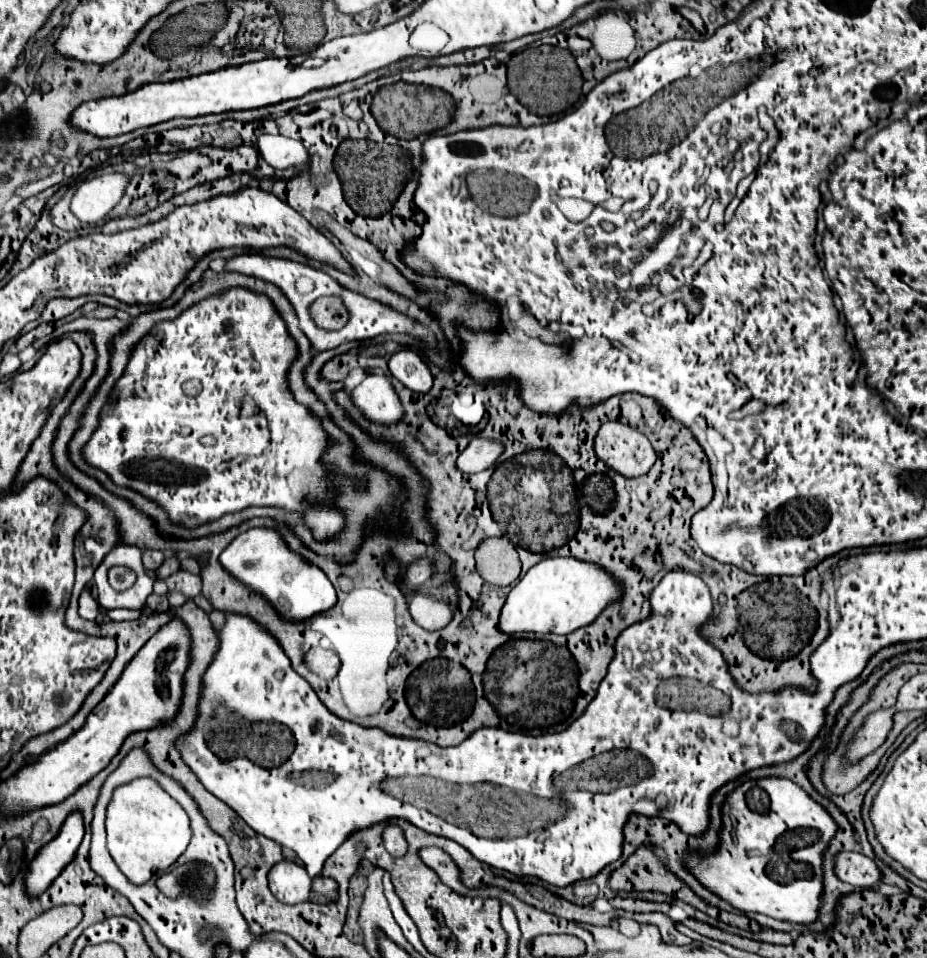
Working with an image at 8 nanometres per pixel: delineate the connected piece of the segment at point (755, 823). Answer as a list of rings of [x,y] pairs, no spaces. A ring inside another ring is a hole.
[[[759,778],[739,784],[725,796],[721,820],[723,830],[715,852],[689,852],[685,868],[709,892],[729,902],[735,910],[759,912],[799,924],[819,918],[819,894],[823,890],[821,858],[837,832],[837,824],[827,810],[787,778]],[[729,822],[733,838],[731,842],[723,842]],[[771,866],[781,866],[781,876],[773,874]]]

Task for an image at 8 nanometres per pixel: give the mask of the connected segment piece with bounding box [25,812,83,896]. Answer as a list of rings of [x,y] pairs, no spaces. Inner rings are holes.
[[[75,812],[65,820],[59,836],[45,844],[31,862],[29,872],[25,874],[27,892],[31,896],[39,896],[41,890],[47,890],[47,886],[51,886],[55,876],[59,876],[63,866],[67,866],[67,862],[71,862],[71,858],[75,856],[75,850],[79,848],[81,840],[83,818],[79,812]]]

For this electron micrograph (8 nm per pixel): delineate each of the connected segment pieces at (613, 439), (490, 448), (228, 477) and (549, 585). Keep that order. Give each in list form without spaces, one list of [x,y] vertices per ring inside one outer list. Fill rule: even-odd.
[[[605,422],[599,428],[595,436],[595,454],[625,478],[647,474],[657,460],[651,442],[635,428],[621,422]]]
[[[473,438],[463,454],[457,458],[457,468],[461,472],[481,472],[487,468],[487,464],[495,464],[501,454],[503,446],[499,446],[499,442]]]
[[[233,288],[233,290],[227,290],[223,294],[201,300],[199,304],[185,310],[179,318],[175,318],[171,322],[159,322],[153,328],[153,332],[147,334],[141,340],[141,344],[137,344],[137,348],[131,354],[131,360],[127,364],[125,374],[115,384],[111,404],[103,410],[101,426],[93,434],[89,444],[85,446],[83,454],[91,466],[107,472],[115,484],[119,484],[119,466],[123,466],[123,454],[127,454],[127,458],[135,458],[135,462],[131,462],[131,470],[135,470],[135,474],[139,474],[139,478],[143,478],[143,486],[131,486],[131,488],[135,488],[143,494],[169,494],[169,498],[179,498],[179,500],[159,498],[159,504],[169,512],[173,522],[183,522],[189,528],[203,524],[203,522],[217,520],[229,512],[241,512],[247,506],[281,506],[287,510],[305,510],[305,520],[311,526],[315,540],[331,540],[345,526],[345,518],[333,504],[313,508],[313,500],[329,498],[333,502],[333,492],[331,492],[333,484],[327,480],[327,472],[319,464],[319,458],[321,458],[323,448],[327,444],[327,434],[321,428],[321,422],[303,404],[293,400],[289,386],[287,386],[287,368],[295,358],[297,358],[295,342],[291,342],[291,336],[287,334],[287,328],[283,326],[283,320],[279,318],[279,314],[275,314],[275,308],[271,306],[271,302],[267,302],[267,298],[263,298],[263,294],[251,294],[249,290],[235,290]],[[191,378],[197,378],[203,384],[203,390],[197,396],[187,396],[181,388],[183,382],[191,380]]]
[[[543,558],[535,564],[515,588],[509,592],[497,630],[503,634],[535,632],[535,634],[571,634],[581,626],[591,624],[599,612],[619,600],[621,586],[603,568],[575,558]]]

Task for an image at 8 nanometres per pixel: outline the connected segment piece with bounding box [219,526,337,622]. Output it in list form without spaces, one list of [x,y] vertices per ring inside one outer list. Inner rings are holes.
[[[259,526],[241,532],[223,550],[219,560],[229,574],[233,574],[237,580],[241,580],[245,586],[253,588],[255,592],[263,594],[287,620],[301,622],[319,612],[331,610],[337,604],[337,594],[327,574],[319,566],[307,562],[297,552],[293,552],[285,544],[279,528]]]

